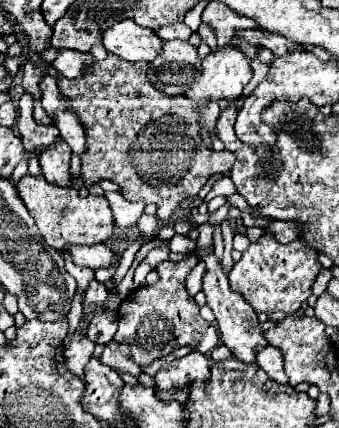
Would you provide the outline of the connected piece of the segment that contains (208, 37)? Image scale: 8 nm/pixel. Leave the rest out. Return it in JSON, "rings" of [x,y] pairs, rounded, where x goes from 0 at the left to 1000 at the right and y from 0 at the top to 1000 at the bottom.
{"rings":[[[596,56],[587,68],[581,68],[581,77],[587,77],[593,96],[622,110],[622,124],[628,124],[628,119],[640,114],[640,91],[634,91],[628,70],[614,58]]]}

